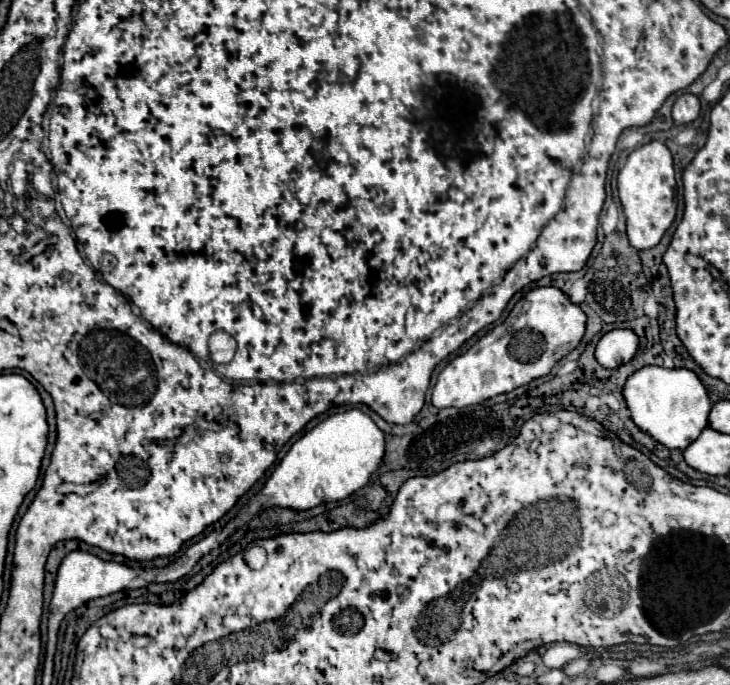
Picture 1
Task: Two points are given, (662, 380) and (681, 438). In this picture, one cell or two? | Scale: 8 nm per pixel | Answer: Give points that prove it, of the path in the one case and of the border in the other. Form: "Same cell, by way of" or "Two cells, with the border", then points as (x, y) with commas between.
Same cell, by way of (673, 422)

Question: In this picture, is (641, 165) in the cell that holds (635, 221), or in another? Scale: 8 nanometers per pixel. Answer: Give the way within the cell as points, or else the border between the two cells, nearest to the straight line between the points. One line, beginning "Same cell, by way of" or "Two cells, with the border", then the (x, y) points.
Same cell, by way of (639, 217)

